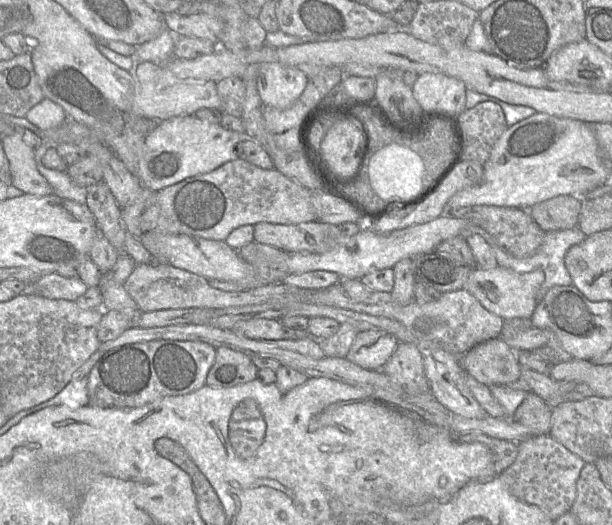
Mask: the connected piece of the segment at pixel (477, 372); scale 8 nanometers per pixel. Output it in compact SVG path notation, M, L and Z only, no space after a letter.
M501 337L475 345L460 362L467 374L486 386L507 385L521 377L516 352Z

